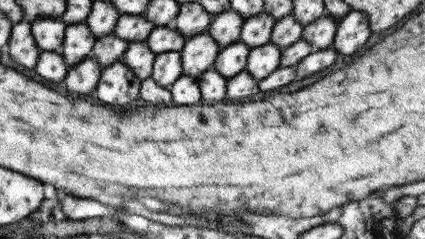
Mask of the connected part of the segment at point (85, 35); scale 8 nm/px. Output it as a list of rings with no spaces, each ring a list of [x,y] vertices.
[[[77,22],[77,24],[65,26],[64,38],[58,51],[67,67],[81,62],[83,58],[87,58],[90,55],[93,43],[95,43],[90,31],[85,22]]]

